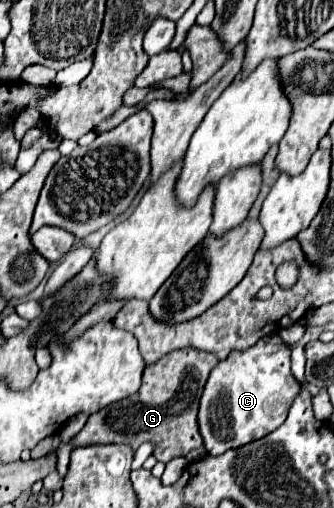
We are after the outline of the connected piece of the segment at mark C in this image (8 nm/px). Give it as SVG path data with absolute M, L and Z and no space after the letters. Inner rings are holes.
M267 335L261 341L257 341L253 347L231 353L225 361L221 361L211 371L201 397L201 405L199 405L199 431L201 431L207 453L221 455L225 449L241 447L249 441L261 439L263 435L275 431L287 419L289 407L293 405L301 389L301 383L291 373L289 355L291 355L291 349L279 335Z

